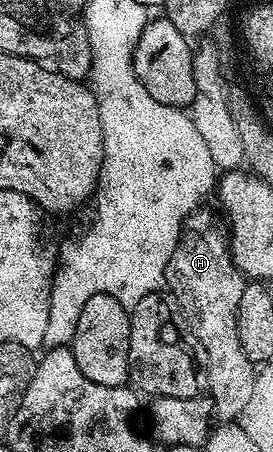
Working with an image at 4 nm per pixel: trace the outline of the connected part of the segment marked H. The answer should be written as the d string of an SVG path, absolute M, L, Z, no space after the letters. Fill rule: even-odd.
M204 210L196 211L187 217L185 227L182 229L179 244L173 250L173 256L167 263L166 287L170 295L174 296L178 311L181 313L194 343L203 347L203 356L207 359L205 364L205 388L209 393L216 413L223 418L235 418L243 411L249 402L249 394L253 394L253 382L256 369L245 358L245 350L241 350L241 338L237 338L237 305L241 302L241 290L245 277L235 267L229 247L229 236L215 225L215 220Z

